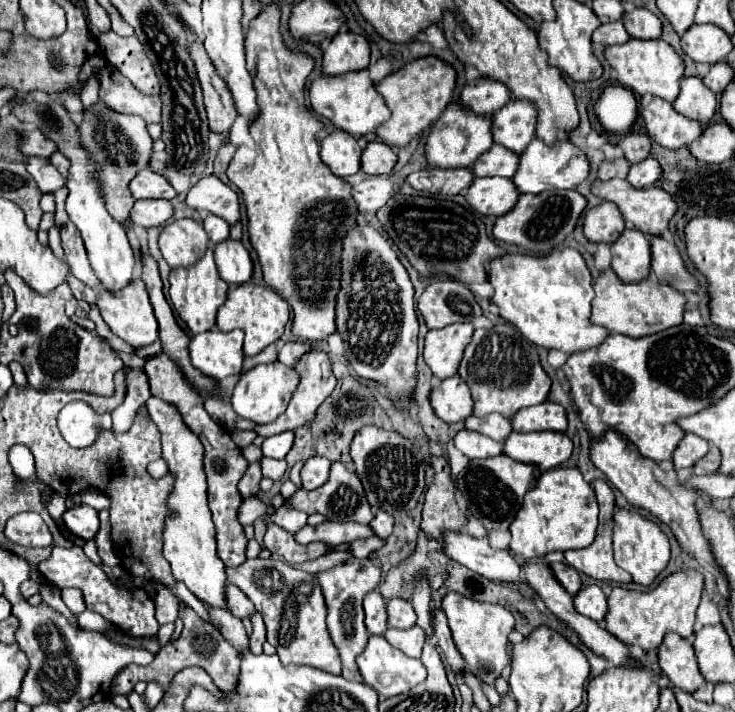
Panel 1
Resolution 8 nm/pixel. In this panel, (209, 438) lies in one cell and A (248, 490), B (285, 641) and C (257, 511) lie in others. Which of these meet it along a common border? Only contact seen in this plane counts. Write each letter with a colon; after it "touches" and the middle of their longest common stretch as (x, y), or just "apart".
A: touches (238, 482)
B: touches (237, 565)
C: touches (236, 513)

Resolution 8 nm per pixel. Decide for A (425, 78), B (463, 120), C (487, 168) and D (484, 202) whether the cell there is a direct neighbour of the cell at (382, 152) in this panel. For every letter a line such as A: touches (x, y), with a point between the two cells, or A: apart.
A: touches (385, 143)
B: apart
C: apart
D: apart

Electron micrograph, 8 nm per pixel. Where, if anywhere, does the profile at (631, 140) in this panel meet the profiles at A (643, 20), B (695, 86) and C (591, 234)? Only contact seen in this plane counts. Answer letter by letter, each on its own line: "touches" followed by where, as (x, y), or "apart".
A: apart
B: apart
C: apart

